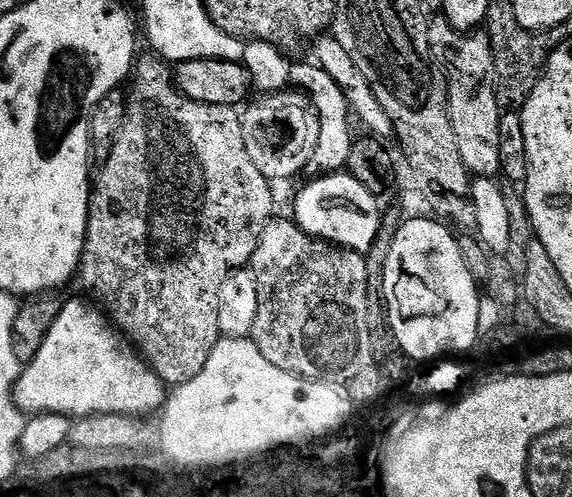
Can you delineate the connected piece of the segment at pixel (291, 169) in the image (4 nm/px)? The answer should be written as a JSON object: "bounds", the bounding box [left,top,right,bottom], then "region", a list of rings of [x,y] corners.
{"bounds":[241,90,321,182],"region":[[[282,90],[256,98],[257,101],[254,99],[244,109],[241,118],[247,155],[270,182],[289,180],[299,175],[305,167],[310,167],[315,146],[319,144],[321,119],[313,104],[313,97],[300,90]]]}

